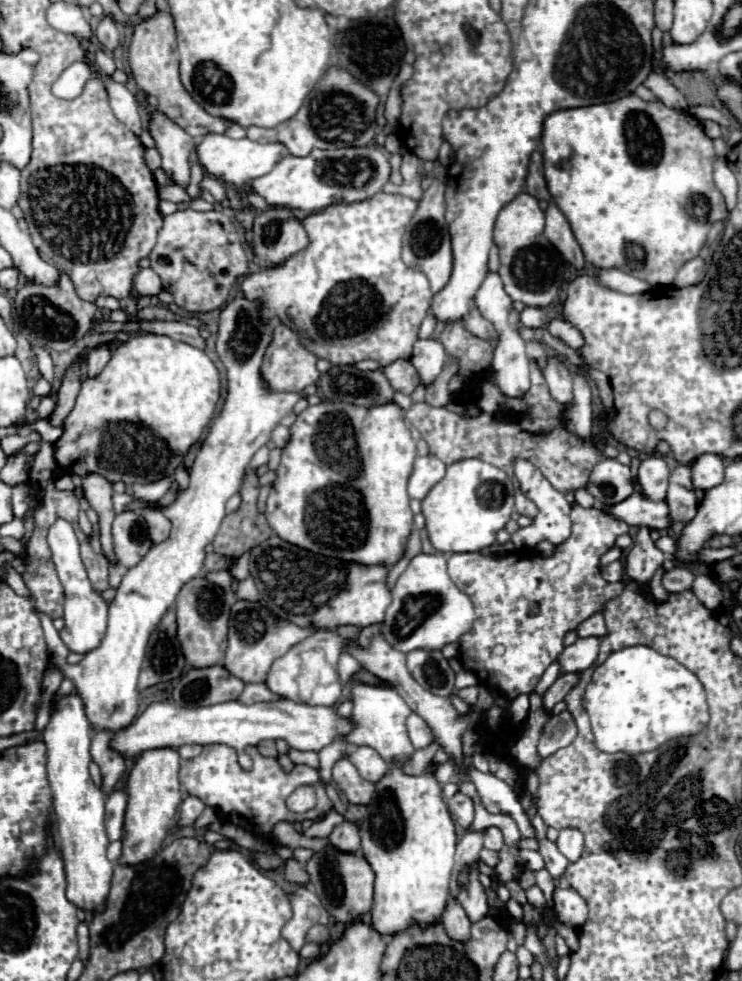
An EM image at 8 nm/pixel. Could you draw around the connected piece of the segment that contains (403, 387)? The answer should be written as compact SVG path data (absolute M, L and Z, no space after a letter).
M410 360L406 362L392 362L384 368L386 378L390 380L392 388L402 394L412 394L418 386L418 374L414 374L414 366L410 366Z

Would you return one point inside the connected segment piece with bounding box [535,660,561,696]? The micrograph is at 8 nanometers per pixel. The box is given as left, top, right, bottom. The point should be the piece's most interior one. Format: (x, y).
(553, 671)

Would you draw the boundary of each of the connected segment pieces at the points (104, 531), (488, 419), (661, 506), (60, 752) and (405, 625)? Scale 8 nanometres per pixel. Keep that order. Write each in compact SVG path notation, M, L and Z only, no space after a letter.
M88 474L82 480L82 488L84 488L84 496L88 500L88 504L96 510L98 514L98 524L100 524L100 546L102 546L102 554L106 556L106 560L110 564L118 564L116 556L114 556L114 546L112 546L112 534L110 534L110 526L114 520L114 508L112 508L112 484L106 482L106 478L98 476L98 474Z
M532 364L532 388L526 392L524 398L530 404L530 410L520 422L510 422L502 414L492 416L486 412L482 412L478 418L464 420L462 416L446 408L426 406L424 402L412 404L412 408L406 412L406 418L428 442L430 454L440 458L446 466L462 458L480 458L492 466L504 468L510 474L514 460L528 460L534 466L538 466L544 478L562 494L586 486L592 468L602 460L600 446L604 444L604 440L602 438L582 440L564 428L560 420L560 412L564 410L564 406L554 402L554 398L548 392L542 370L536 364Z
M638 492L628 496L626 500L618 504L608 504L600 506L606 514L626 522L628 526L638 526L638 528L668 528L670 518L666 514L666 502L650 502L644 500Z
M72 694L72 696L62 698L58 702L58 710L52 712L50 724L44 730L44 744L48 748L48 782L50 782L52 806L54 806L54 814L56 814L56 840L58 840L58 850L60 850L60 856L62 856L64 868L66 868L66 882L68 882L66 898L76 908L98 914L98 912L106 910L106 898L110 892L114 864L106 858L106 848L108 848L108 836L106 836L106 828L104 828L106 794L102 794L102 790L98 786L94 786L94 782L90 780L90 774L88 774L88 766L92 762L90 734L92 734L92 728L86 722L82 700L76 694Z
M416 554L408 568L404 570L404 574L398 578L394 590L392 590L392 604L386 610L386 618L384 618L384 628L382 628L382 636L386 638L386 642L398 650L398 652L412 652L412 650L442 650L446 644L456 642L462 634L466 634L472 624L476 620L474 614L474 606L472 600L450 580L450 576L446 574L446 556L444 554Z

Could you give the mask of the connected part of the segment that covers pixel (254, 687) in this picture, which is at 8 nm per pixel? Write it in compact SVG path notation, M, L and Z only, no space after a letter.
M246 684L238 700L242 704L254 704L254 702L274 702L274 700L280 700L280 696L270 692L266 684Z

